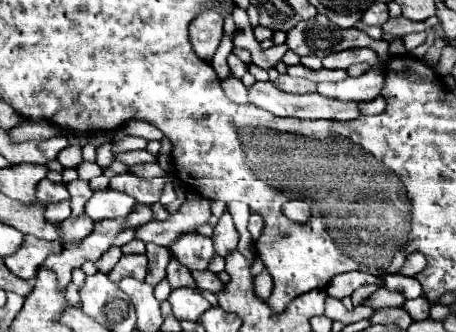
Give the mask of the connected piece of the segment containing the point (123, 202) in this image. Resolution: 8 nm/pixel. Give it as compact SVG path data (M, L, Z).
M112 188L98 190L86 202L86 214L94 222L106 220L106 218L124 218L124 216L130 214L134 204L136 204L134 198L124 194L124 192L116 192Z

